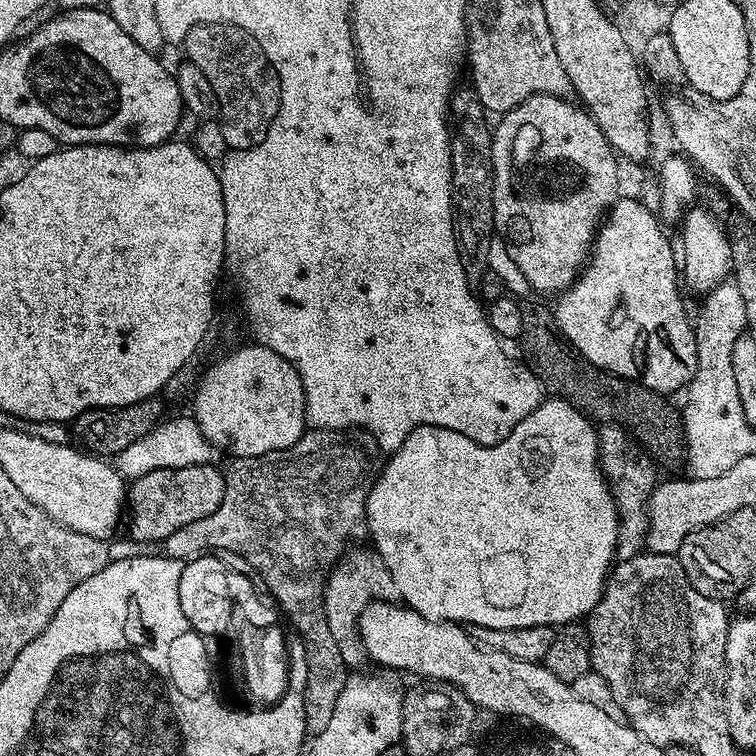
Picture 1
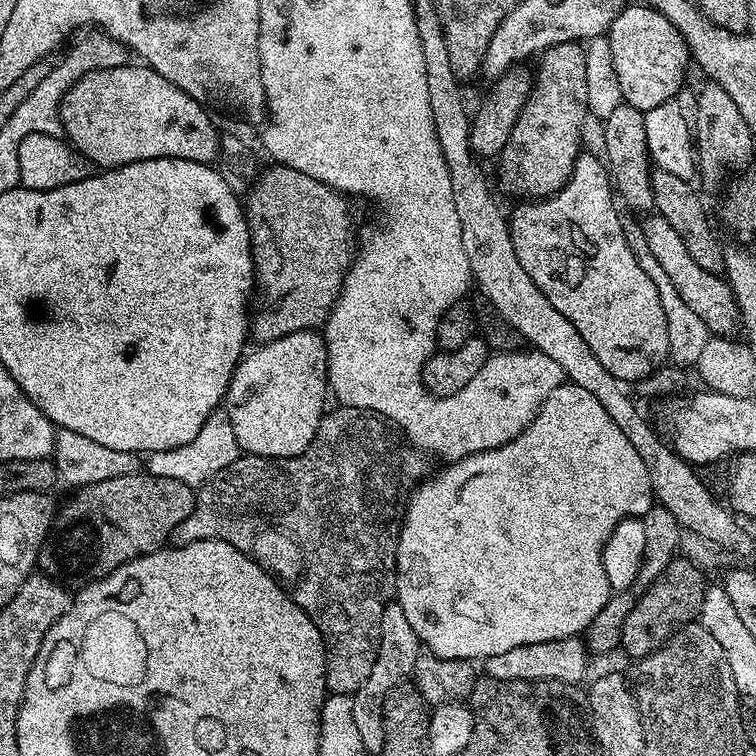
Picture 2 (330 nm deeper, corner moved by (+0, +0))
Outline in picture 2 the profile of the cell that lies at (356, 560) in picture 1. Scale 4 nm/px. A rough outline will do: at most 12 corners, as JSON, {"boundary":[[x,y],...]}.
{"boundary":[[402,606],[382,610],[378,658],[351,693],[365,753],[384,745],[384,699],[422,654]]}

